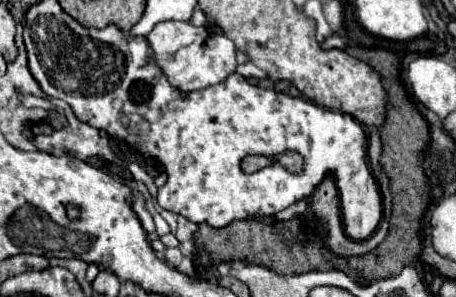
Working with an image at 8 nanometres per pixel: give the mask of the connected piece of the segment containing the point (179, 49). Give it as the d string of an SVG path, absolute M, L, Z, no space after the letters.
M158 22L148 34L148 44L154 54L154 62L166 74L168 82L182 92L202 90L222 82L236 70L236 48L224 34L214 34L204 26L194 26L192 22Z

